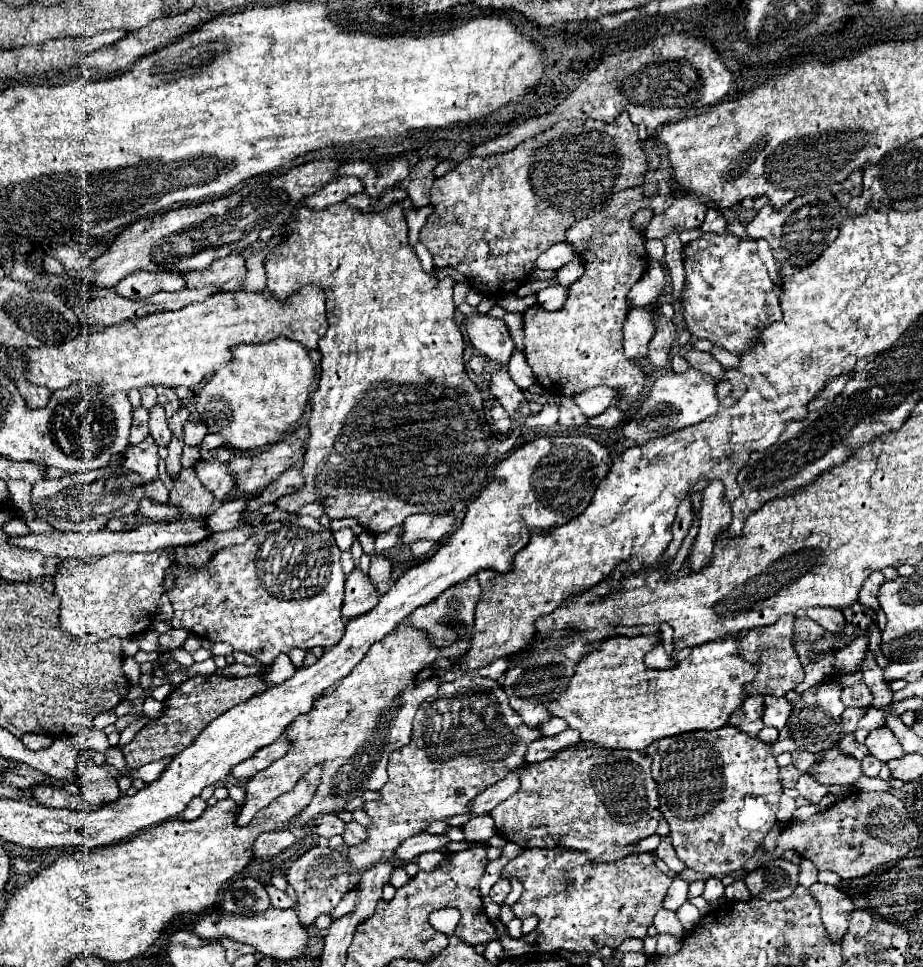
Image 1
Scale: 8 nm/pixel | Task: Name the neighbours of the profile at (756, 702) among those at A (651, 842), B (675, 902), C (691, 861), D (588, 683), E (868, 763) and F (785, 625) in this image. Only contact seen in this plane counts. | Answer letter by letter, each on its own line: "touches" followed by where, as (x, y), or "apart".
A: apart
B: apart
C: touches (742, 731)
D: touches (737, 708)
E: apart
F: touches (756, 694)

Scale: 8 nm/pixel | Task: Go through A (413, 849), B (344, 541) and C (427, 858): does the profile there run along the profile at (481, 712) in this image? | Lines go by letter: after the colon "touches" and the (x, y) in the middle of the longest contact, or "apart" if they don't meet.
A: touches (407, 838)
B: apart
C: apart

